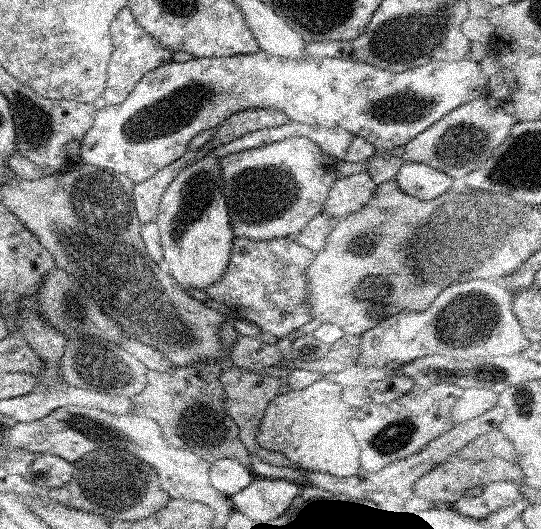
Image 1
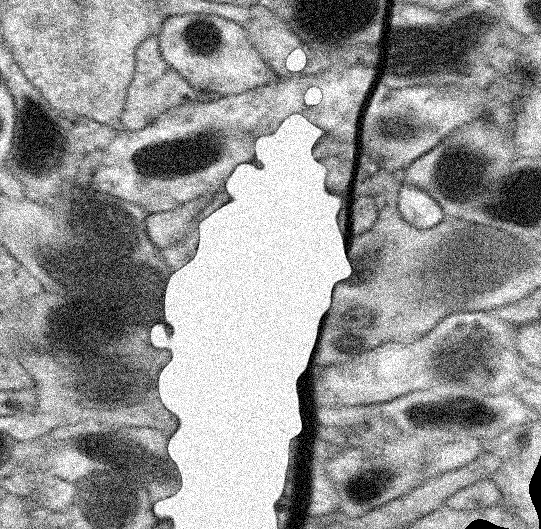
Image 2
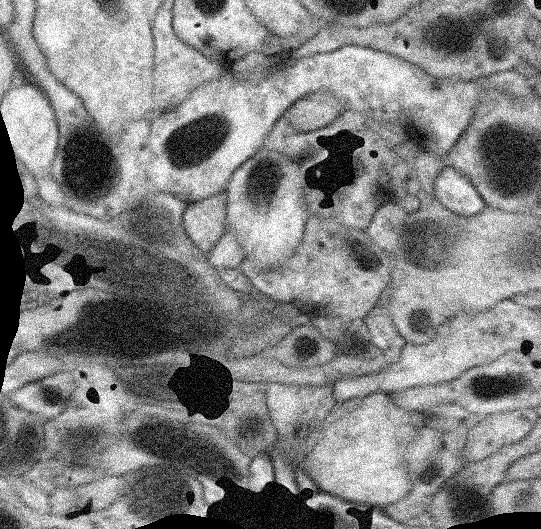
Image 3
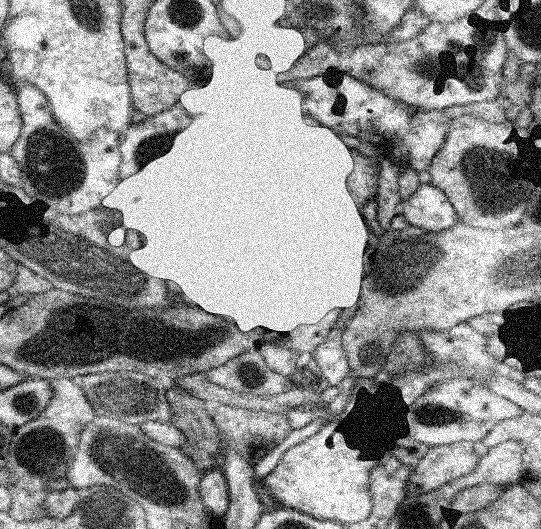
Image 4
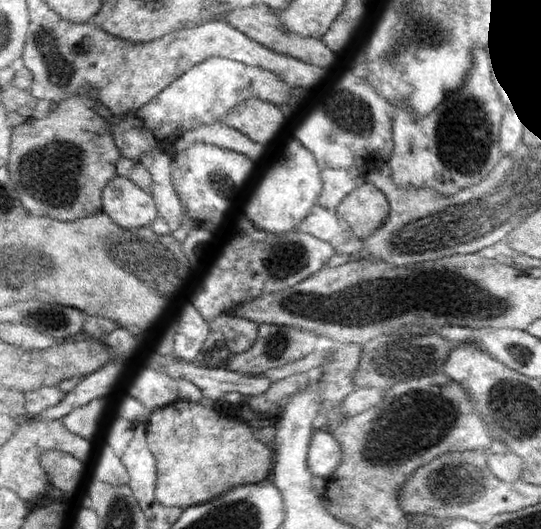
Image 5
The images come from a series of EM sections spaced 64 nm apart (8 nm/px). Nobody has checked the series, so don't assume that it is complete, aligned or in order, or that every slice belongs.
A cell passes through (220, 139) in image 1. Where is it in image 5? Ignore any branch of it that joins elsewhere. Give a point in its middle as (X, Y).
(264, 124)

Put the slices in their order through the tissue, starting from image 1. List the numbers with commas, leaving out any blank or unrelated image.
1, 2, 3, 4, 5

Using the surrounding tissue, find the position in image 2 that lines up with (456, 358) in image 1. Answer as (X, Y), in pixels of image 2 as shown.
(449, 396)

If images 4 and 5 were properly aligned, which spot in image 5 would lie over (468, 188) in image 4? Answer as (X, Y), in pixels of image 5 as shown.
(86, 179)

